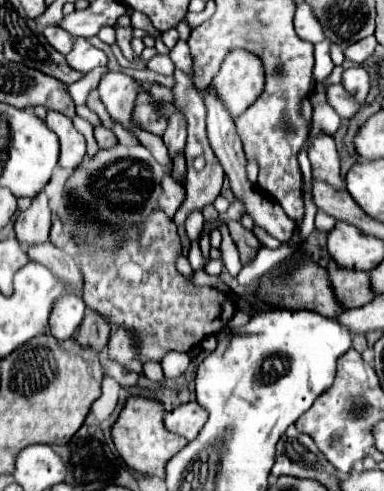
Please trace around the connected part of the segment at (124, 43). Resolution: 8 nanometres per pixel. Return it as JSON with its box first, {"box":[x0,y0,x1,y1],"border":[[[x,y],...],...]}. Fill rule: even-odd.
{"box":[116,25,140,63],"border":[[[116,25],[116,45],[122,49],[122,55],[124,55],[128,61],[138,63],[140,57],[132,51],[130,39],[132,39],[132,27],[120,27],[120,25]]]}

